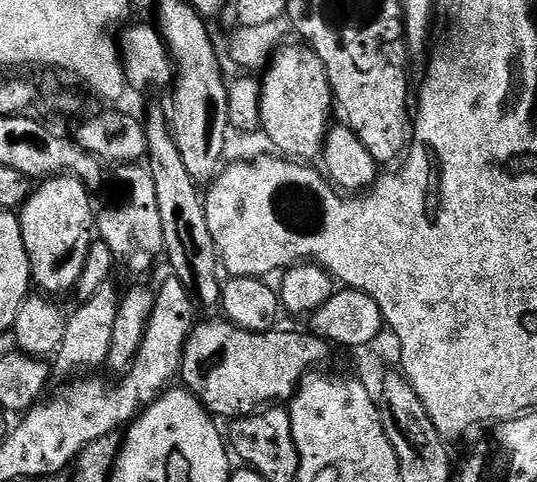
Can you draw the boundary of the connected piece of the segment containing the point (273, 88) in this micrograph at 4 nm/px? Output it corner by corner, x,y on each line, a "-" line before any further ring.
285,43
272,55
260,84
259,128
277,154
289,161
312,163
324,151
324,140
334,117
332,88
322,59
307,44

